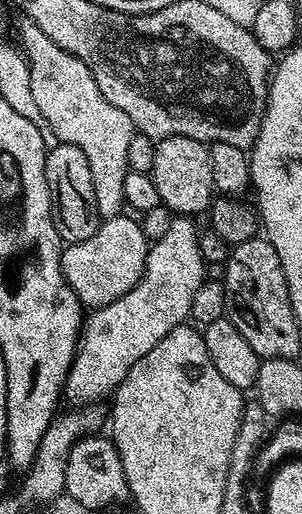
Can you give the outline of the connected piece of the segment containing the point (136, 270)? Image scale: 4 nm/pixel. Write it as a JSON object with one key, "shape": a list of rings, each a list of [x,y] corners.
{"shape":[[[121,213],[104,219],[93,237],[86,241],[67,244],[61,250],[60,264],[63,276],[79,297],[81,306],[89,310],[104,308],[124,296],[138,283],[145,271],[150,241],[137,218]]]}

